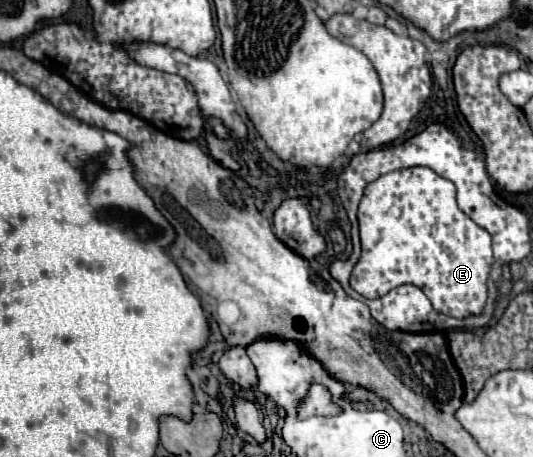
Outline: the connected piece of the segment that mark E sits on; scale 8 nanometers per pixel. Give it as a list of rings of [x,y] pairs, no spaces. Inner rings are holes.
[[[406,168],[374,180],[360,202],[358,210],[362,256],[350,276],[352,288],[364,298],[380,298],[400,284],[416,284],[424,290],[436,312],[452,318],[482,314],[488,298],[488,274],[492,268],[490,234],[474,224],[456,204],[456,186],[430,168]]]

